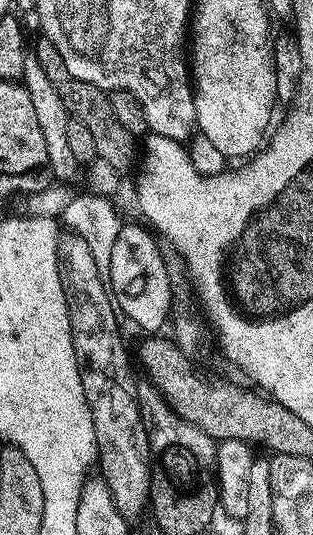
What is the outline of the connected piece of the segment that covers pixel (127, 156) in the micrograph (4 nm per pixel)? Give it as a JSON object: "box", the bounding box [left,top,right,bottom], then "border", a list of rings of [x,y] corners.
{"box":[34,36,138,170],"border":[[[41,36],[39,40],[40,42],[34,45],[35,64],[36,61],[40,64],[40,69],[48,80],[45,82],[60,96],[69,114],[84,123],[90,135],[94,135],[97,158],[110,163],[110,167],[115,169],[131,170],[138,157],[138,141],[133,133],[126,131],[126,127],[122,127],[122,123],[117,120],[108,102],[108,93],[90,83],[82,83],[82,79],[74,79],[70,71],[66,71],[66,63],[62,63],[62,55],[58,55],[58,47],[54,47],[52,40],[45,36]]]}

